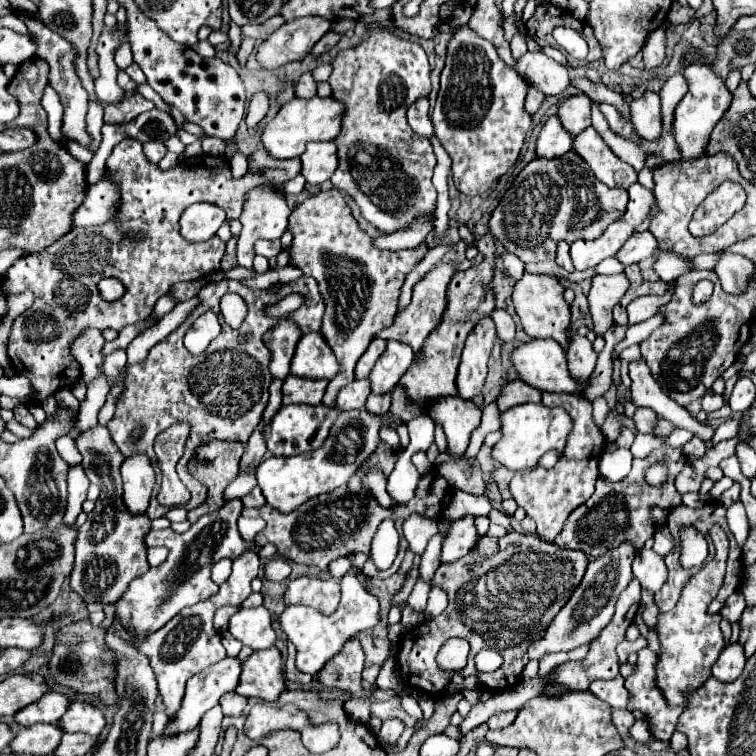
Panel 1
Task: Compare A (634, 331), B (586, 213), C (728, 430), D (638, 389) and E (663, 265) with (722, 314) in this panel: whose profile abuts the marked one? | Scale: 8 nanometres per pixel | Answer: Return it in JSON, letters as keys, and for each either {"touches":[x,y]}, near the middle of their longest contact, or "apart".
{"A":{"touches":[658,327]},"B":"apart","C":"apart","D":{"touches":[660,386]},"E":{"touches":[684,273]}}

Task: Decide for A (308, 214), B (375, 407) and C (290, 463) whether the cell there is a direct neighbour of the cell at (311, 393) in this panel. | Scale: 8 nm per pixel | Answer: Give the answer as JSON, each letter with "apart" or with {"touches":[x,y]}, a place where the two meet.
{"A":{"touches":[324,392]},"B":"apart","C":"apart"}

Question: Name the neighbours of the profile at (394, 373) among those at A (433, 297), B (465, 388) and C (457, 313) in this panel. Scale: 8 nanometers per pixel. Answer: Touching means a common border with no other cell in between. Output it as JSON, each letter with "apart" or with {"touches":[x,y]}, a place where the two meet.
{"A":{"touches":[403,343]},"B":"apart","C":{"touches":[405,372]}}

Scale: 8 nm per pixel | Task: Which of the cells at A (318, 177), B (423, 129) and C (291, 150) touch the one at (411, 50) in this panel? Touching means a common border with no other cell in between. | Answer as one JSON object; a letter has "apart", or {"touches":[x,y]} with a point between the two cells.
{"A":{"touches":[337,158]},"B":{"touches":[410,125]},"C":{"touches":[343,114]}}

